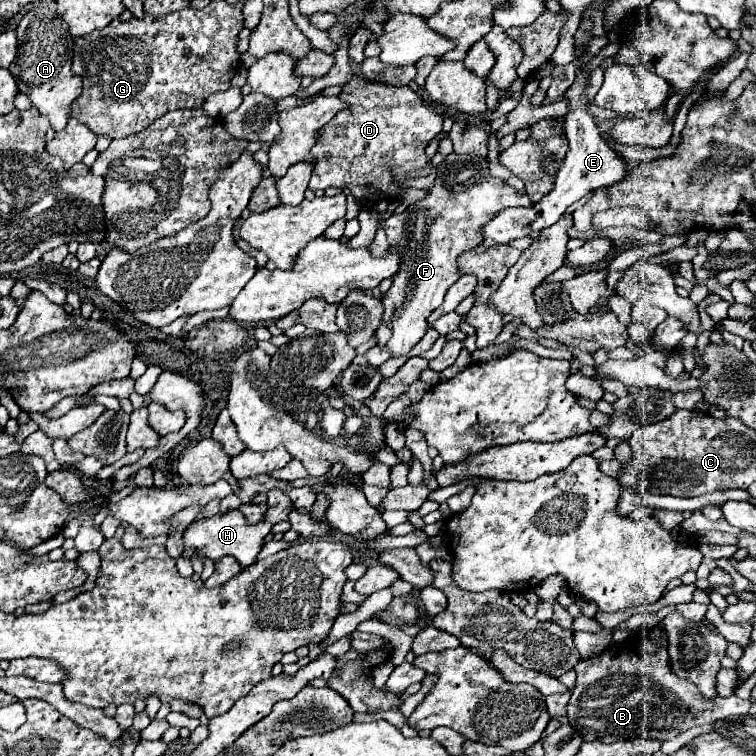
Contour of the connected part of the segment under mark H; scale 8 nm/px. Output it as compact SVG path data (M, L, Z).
M229 510L225 514L215 514L211 518L199 518L193 520L185 530L183 530L183 546L185 548L195 548L197 556L205 556L213 562L219 562L225 556L233 556L241 566L251 566L263 546L265 536L271 532L271 526L267 522L259 524L247 524L241 510Z

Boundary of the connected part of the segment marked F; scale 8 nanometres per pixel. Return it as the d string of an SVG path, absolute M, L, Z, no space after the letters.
M457 152L447 154L445 160L437 166L435 182L427 190L427 196L423 200L415 202L409 208L409 212L403 212L399 216L391 216L387 220L379 220L379 226L385 230L387 240L389 240L393 252L399 256L401 264L399 264L399 270L391 278L393 286L381 298L381 304L385 310L383 310L381 326L375 330L377 346L387 346L391 350L391 358L407 356L427 330L427 322L425 322L427 314L431 314L435 308L441 306L447 288L459 278L459 270L455 266L457 256L483 242L479 228L485 222L489 222L499 210L505 210L509 206L531 206L531 204L533 202L529 198L523 198L519 192L515 192L515 188L511 188L503 180L493 178L489 174L489 160L487 158L457 154Z

